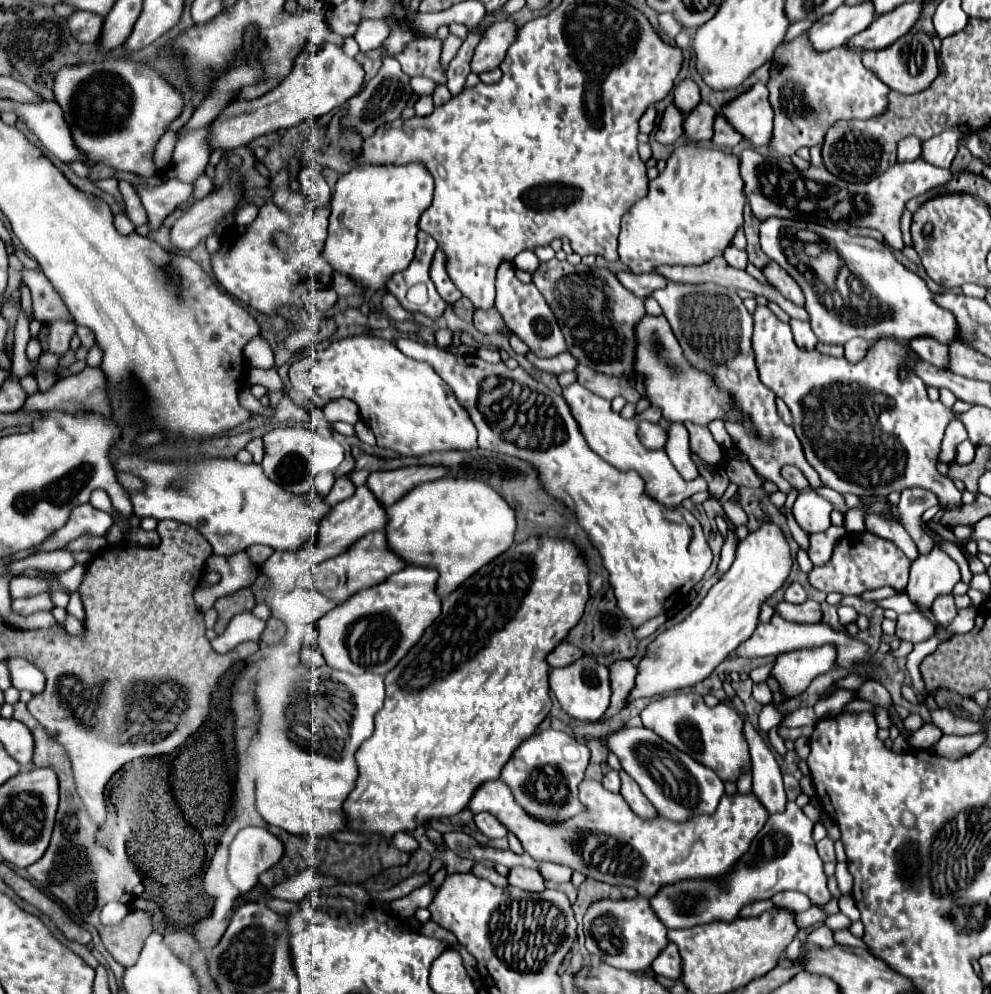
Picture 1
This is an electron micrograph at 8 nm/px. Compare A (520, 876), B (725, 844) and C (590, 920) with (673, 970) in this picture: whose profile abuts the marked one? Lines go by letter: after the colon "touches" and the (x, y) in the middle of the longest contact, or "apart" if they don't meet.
A: apart
B: apart
C: touches (657, 956)

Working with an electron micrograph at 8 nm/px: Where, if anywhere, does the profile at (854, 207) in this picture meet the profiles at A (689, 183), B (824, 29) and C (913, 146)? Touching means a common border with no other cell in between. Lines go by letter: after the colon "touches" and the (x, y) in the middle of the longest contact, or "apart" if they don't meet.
A: touches (742, 180)
B: apart
C: touches (908, 161)

